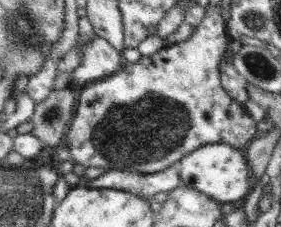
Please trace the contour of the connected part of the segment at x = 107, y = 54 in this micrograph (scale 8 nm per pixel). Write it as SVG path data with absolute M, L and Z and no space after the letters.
M95 37L82 49L82 61L72 72L74 82L90 85L117 73L124 63L120 50L116 50L105 39Z

